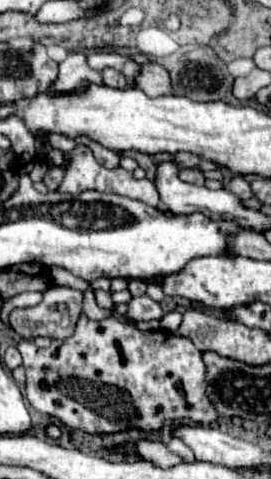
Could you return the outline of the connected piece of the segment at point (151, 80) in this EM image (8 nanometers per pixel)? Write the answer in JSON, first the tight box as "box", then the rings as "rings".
{"box":[136,63,172,97],"rings":[[[146,63],[146,65],[142,65],[142,73],[136,77],[136,87],[142,89],[150,97],[170,95],[172,93],[172,79],[162,65]]]}

